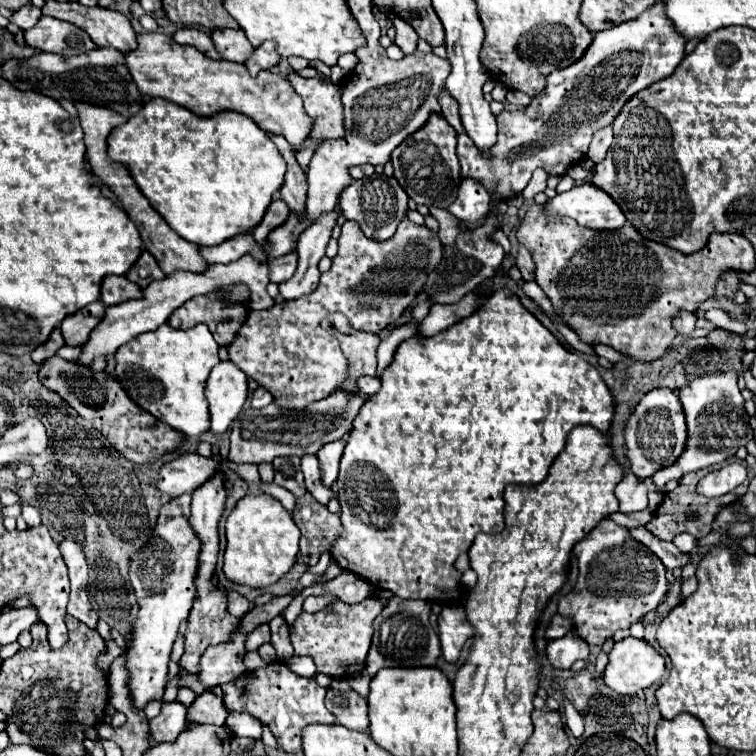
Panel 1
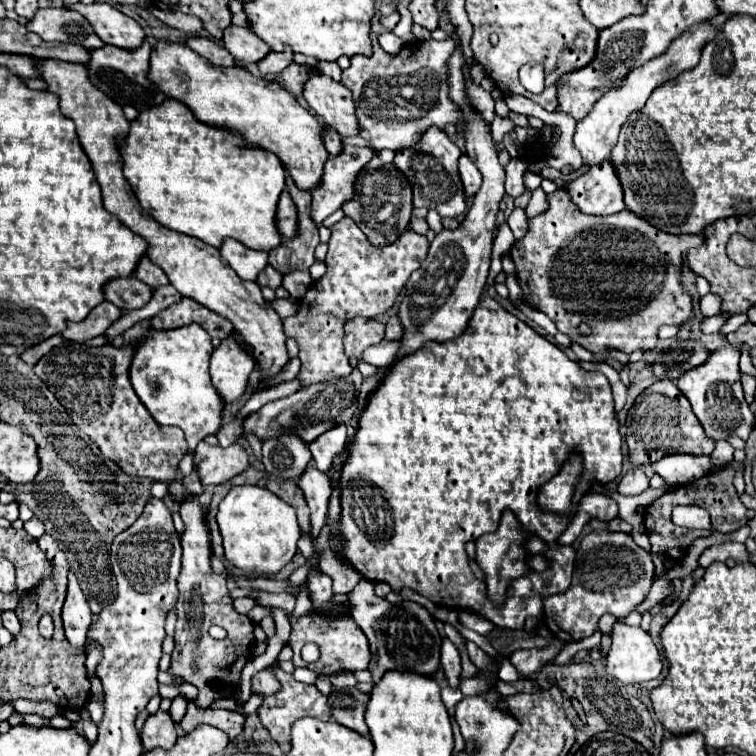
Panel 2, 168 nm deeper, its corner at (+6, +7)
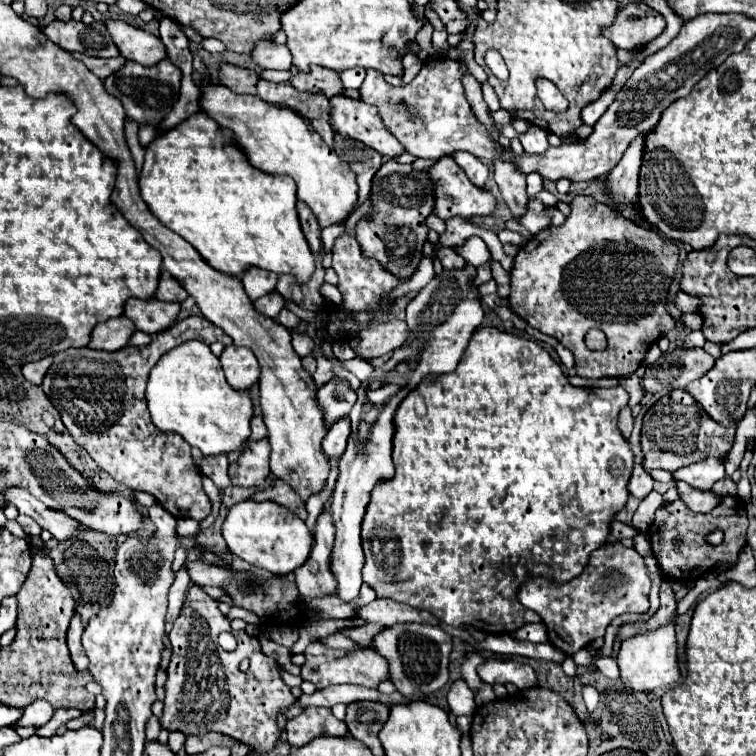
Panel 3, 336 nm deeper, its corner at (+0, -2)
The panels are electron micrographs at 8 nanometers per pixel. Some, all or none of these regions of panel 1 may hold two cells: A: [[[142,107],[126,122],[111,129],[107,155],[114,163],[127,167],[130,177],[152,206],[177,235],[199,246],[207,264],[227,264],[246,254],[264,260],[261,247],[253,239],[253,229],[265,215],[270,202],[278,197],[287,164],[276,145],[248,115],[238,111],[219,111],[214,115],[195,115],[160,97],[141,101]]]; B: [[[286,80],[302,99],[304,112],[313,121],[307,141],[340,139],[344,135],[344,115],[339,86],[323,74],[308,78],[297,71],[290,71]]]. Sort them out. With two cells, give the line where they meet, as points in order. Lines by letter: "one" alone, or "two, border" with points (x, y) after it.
A: two, border (251, 231), (244, 231), (230, 236), (218, 244), (199, 246)
B: one

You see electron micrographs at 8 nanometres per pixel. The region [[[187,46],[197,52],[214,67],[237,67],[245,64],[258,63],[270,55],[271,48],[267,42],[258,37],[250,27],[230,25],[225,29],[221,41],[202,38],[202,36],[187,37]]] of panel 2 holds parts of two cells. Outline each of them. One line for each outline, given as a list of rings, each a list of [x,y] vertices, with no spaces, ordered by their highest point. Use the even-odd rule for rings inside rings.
[[[230,25],[225,29],[221,40],[226,50],[237,60],[237,65],[258,63],[270,55],[271,48],[267,42],[258,37],[250,27]]]
[[[202,36],[187,37],[187,46],[197,52],[203,59],[210,62],[214,67],[237,67],[237,60],[226,50],[221,41],[202,38]]]

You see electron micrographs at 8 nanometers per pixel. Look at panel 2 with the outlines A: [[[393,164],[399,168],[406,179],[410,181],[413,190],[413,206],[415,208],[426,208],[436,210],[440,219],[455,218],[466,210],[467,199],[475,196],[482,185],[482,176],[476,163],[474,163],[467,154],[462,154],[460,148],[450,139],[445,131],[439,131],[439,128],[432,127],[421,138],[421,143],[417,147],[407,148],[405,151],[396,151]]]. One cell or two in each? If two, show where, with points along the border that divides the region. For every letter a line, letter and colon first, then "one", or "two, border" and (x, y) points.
A: two, border (462, 154), (457, 158), (457, 162), (466, 199)

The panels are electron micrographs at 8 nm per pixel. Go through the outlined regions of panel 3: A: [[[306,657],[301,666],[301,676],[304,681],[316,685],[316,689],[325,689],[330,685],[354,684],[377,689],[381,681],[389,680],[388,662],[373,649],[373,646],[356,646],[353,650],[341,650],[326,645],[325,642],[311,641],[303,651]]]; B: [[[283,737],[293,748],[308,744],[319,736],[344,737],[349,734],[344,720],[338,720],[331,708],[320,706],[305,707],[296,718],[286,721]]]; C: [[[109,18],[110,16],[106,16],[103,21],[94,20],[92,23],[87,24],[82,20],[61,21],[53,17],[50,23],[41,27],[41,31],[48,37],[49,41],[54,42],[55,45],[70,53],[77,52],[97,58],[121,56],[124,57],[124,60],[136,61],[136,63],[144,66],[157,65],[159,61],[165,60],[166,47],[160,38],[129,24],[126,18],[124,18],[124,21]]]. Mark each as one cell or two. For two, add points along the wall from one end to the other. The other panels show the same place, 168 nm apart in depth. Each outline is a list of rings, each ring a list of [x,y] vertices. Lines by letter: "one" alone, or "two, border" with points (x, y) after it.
A: one
B: one
C: two, border (102, 21), (110, 38), (120, 55)

